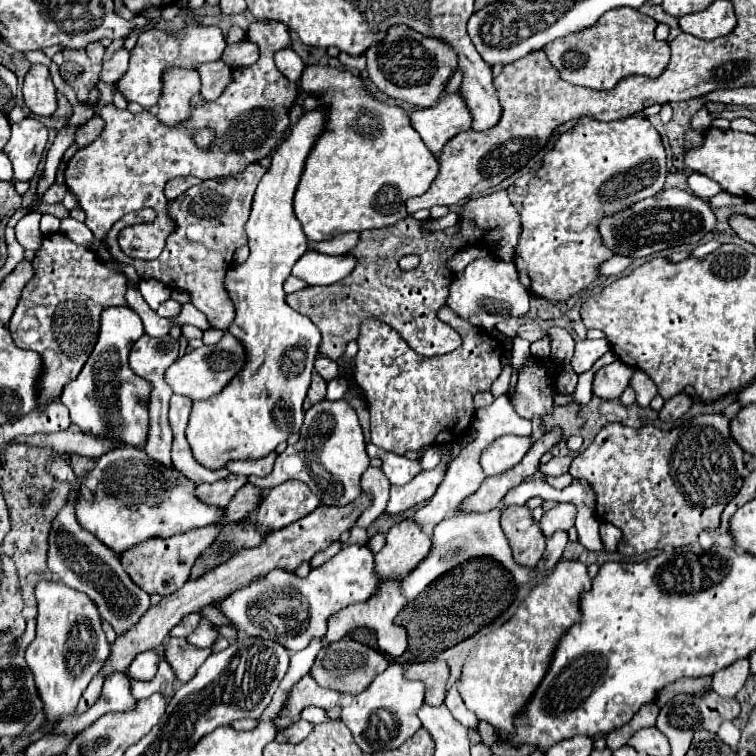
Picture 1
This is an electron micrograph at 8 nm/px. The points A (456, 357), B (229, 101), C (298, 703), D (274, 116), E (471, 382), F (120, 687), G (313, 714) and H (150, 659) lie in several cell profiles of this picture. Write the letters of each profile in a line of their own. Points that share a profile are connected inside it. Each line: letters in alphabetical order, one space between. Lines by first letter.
A E
B D
C
F
G
H

